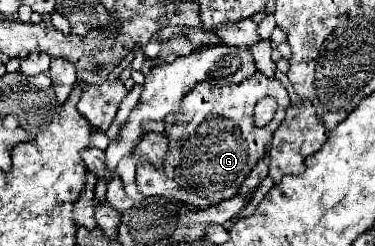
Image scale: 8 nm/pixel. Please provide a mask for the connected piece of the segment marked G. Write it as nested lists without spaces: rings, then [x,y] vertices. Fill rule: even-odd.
[[[259,71],[239,85],[219,87],[219,85],[211,85],[211,83],[205,83],[205,81],[199,83],[195,89],[191,89],[183,97],[179,111],[173,113],[173,117],[171,115],[165,117],[165,135],[167,135],[169,145],[167,145],[167,153],[163,157],[163,165],[155,167],[149,161],[139,161],[137,163],[139,193],[143,197],[149,197],[149,195],[169,197],[173,201],[193,205],[197,209],[207,209],[207,207],[213,207],[213,205],[217,205],[225,199],[235,197],[241,183],[247,179],[251,169],[263,157],[265,145],[271,143],[271,135],[279,127],[279,123],[283,121],[287,105],[289,105],[289,95],[287,95],[287,89],[283,87],[283,83],[279,79],[269,79]],[[263,97],[277,99],[277,113],[267,127],[259,129],[259,127],[253,125],[253,107]]]

